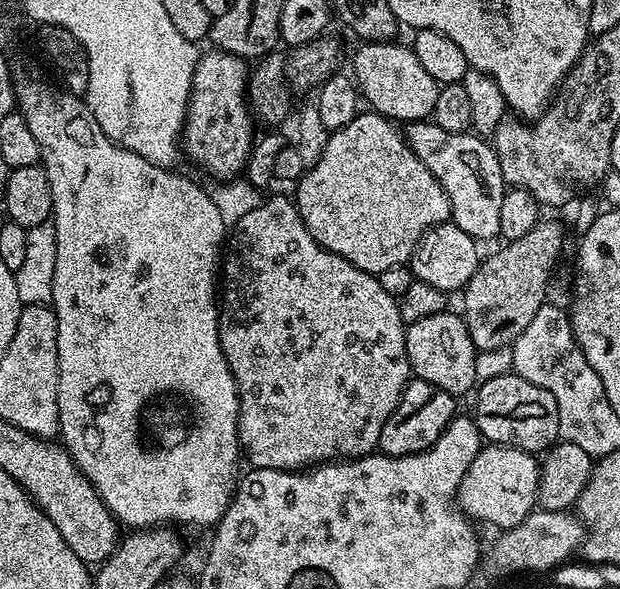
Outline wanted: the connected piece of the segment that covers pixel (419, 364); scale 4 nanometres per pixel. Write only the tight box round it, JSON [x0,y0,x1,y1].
[406,312,479,396]

